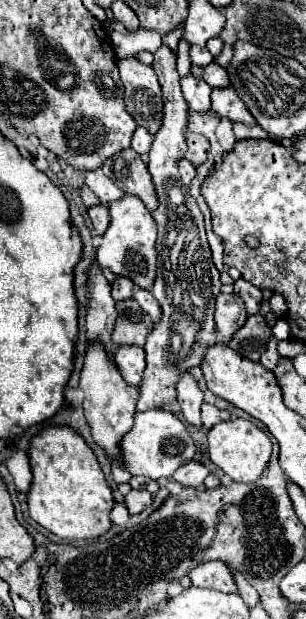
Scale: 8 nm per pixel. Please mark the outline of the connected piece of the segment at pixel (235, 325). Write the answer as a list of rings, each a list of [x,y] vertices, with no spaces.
[[[220,294],[216,298],[214,322],[220,338],[230,340],[246,322],[246,310],[242,306],[242,300],[236,294]]]

